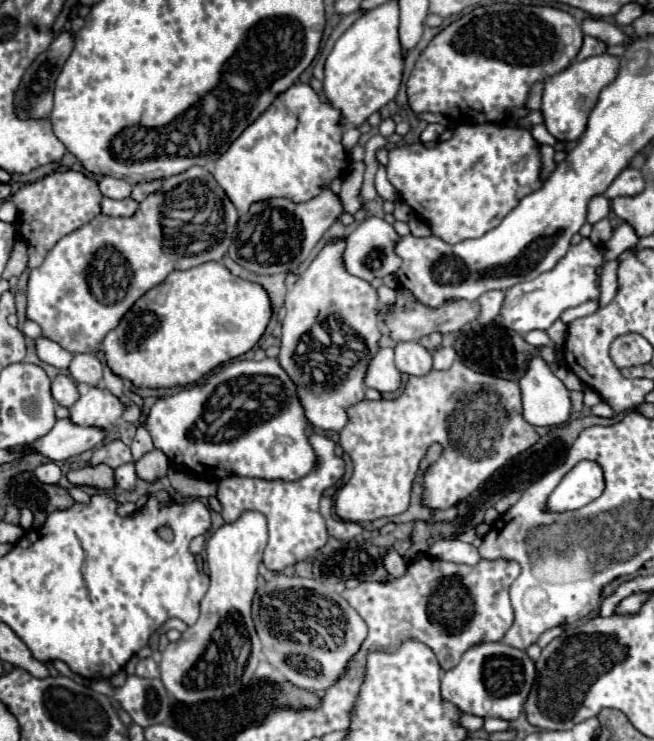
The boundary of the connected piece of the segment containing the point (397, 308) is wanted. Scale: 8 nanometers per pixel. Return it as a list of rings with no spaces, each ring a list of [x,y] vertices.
[[[397,287],[395,293],[397,293],[395,303],[389,307],[383,307],[379,311],[381,323],[385,325],[385,331],[389,333],[389,337],[393,341],[419,341],[421,337],[425,337],[433,331],[439,331],[439,333],[459,331],[465,323],[473,321],[479,311],[479,305],[469,303],[469,301],[445,301],[439,309],[427,309],[427,305],[419,305],[419,301],[415,301],[415,297],[411,297],[411,293],[407,293],[407,289]]]

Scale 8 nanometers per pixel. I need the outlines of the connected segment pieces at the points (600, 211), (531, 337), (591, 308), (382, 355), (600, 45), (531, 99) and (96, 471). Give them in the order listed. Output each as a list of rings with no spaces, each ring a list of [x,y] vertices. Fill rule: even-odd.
[[[593,197],[589,201],[589,207],[587,207],[587,221],[593,225],[597,223],[599,219],[607,217],[609,213],[609,199],[607,197]]]
[[[529,331],[525,335],[525,341],[531,343],[531,345],[535,345],[535,347],[543,347],[543,345],[549,345],[551,343],[545,331]]]
[[[587,301],[587,303],[583,303],[583,305],[577,305],[577,307],[567,309],[567,311],[561,315],[561,321],[563,321],[565,325],[569,325],[571,321],[575,321],[575,319],[579,319],[579,317],[585,317],[585,315],[591,315],[591,313],[595,313],[595,311],[597,311],[597,301]]]
[[[391,347],[379,349],[377,355],[369,361],[367,373],[365,373],[365,385],[373,387],[373,389],[377,389],[381,393],[391,393],[391,391],[399,389],[401,373],[395,367]]]
[[[585,35],[585,41],[583,41],[583,47],[581,47],[579,55],[577,55],[577,61],[583,61],[583,59],[593,57],[593,55],[601,55],[601,53],[605,53],[605,49],[607,49],[607,47],[605,47],[603,41]]]
[[[535,83],[529,91],[529,97],[525,101],[525,107],[529,111],[537,111],[541,107],[541,93],[543,93],[543,83]]]
[[[85,465],[81,469],[71,469],[67,473],[67,479],[73,485],[91,485],[91,487],[101,487],[101,489],[115,487],[113,469],[107,465]]]

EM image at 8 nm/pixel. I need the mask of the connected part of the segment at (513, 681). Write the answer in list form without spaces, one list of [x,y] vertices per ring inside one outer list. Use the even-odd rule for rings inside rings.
[[[501,641],[471,647],[461,661],[443,673],[441,691],[447,701],[457,705],[463,713],[479,717],[501,717],[513,721],[523,711],[525,699],[535,679],[535,663],[523,649],[515,649]]]

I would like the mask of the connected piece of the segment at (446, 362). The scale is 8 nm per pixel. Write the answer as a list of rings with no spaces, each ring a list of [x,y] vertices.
[[[439,347],[433,353],[433,369],[449,369],[451,363],[455,361],[455,357],[457,357],[455,349],[451,349],[451,347]]]

